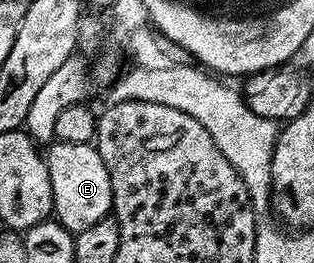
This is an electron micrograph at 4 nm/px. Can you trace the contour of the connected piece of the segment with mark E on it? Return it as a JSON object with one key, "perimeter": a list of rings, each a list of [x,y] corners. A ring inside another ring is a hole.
{"perimeter":[[[54,140],[48,149],[45,166],[51,179],[53,213],[62,227],[75,235],[79,231],[87,231],[87,227],[99,223],[99,219],[110,216],[113,212],[111,175],[107,175],[107,163],[103,163],[96,144]]]}

